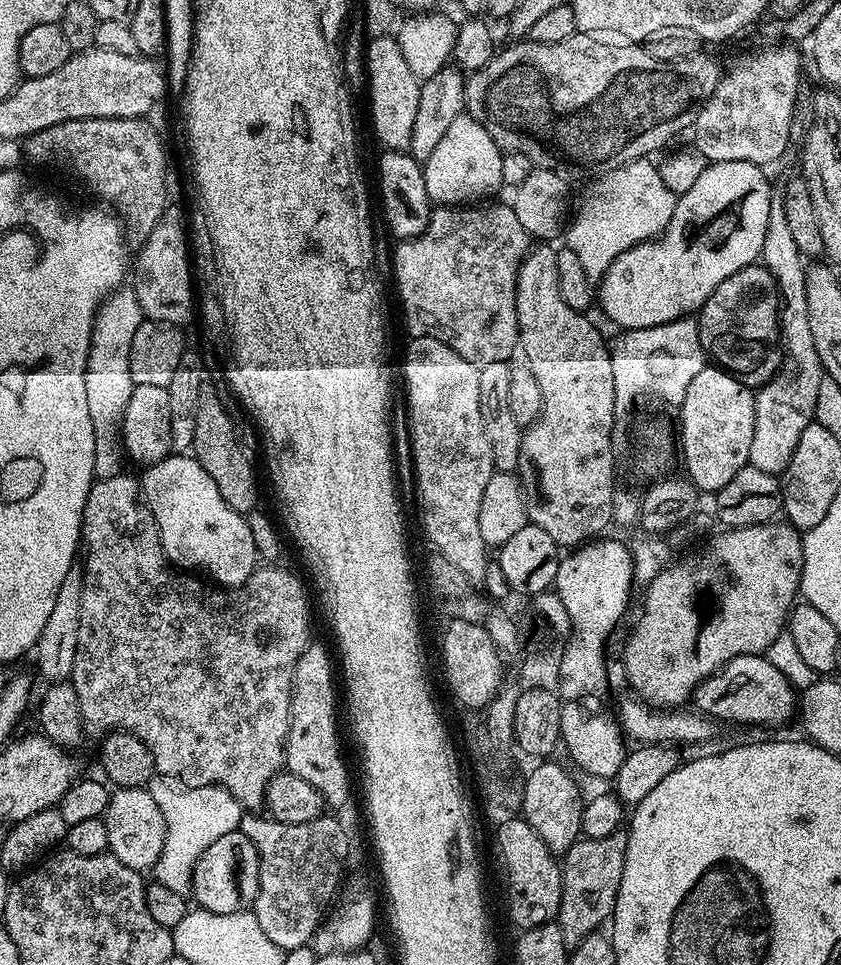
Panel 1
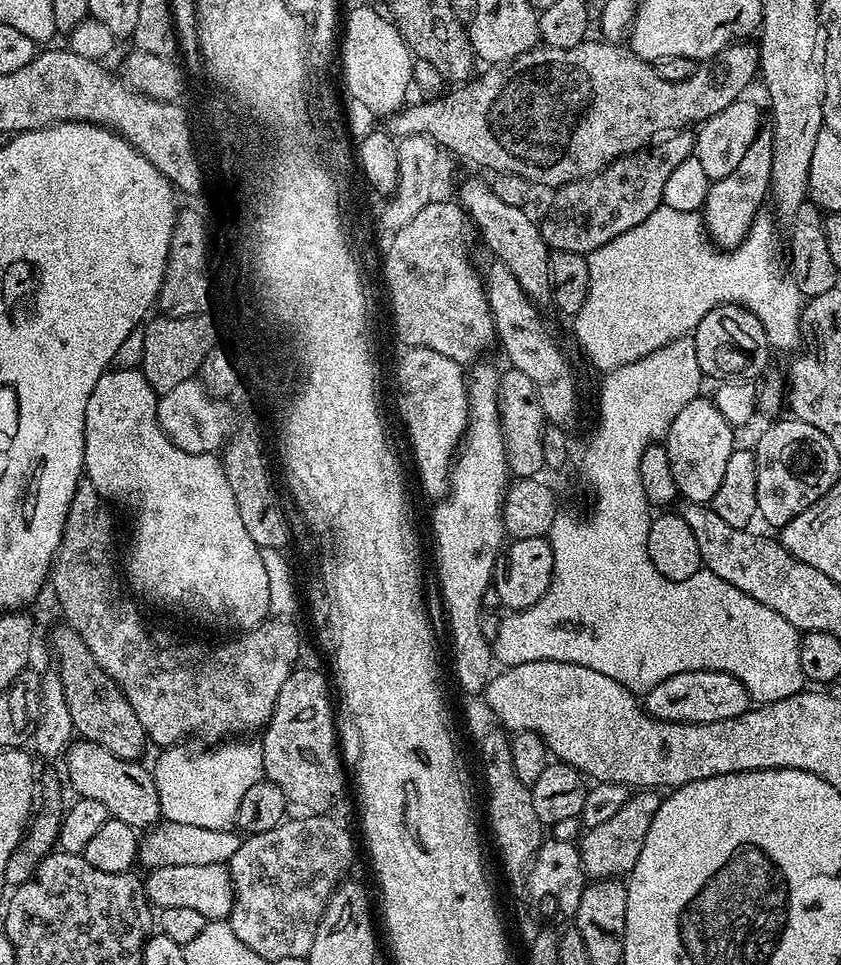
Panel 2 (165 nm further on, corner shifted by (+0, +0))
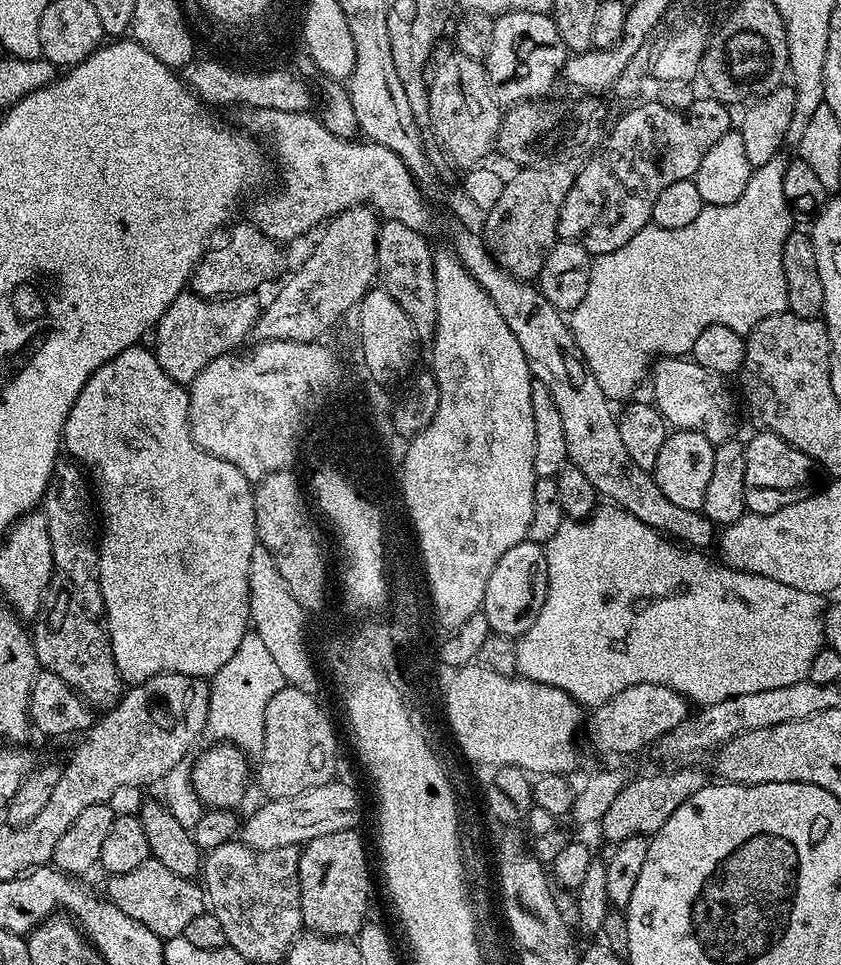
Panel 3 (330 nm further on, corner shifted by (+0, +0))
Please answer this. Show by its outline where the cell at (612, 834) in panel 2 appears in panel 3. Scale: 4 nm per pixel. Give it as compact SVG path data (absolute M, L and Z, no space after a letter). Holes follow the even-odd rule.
M682 768L678 772L660 772L657 776L640 776L637 780L629 779L624 789L610 802L610 810L598 821L598 829L611 842L619 842L635 836L651 837L698 790L706 783L704 772L700 768Z

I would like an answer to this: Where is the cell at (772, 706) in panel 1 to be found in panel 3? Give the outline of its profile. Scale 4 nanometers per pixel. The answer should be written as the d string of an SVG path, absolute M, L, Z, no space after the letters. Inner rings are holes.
M639 684L622 690L607 704L600 705L591 713L592 721L587 721L586 732L592 744L600 752L640 752L655 744L662 734L674 730L690 715L689 701L683 694L661 684Z

